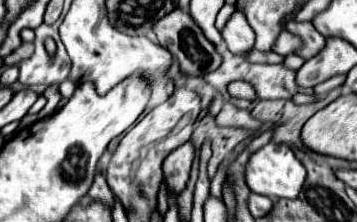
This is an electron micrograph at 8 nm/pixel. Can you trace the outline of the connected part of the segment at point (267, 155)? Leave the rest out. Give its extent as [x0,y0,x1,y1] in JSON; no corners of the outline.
[244,143,306,199]

